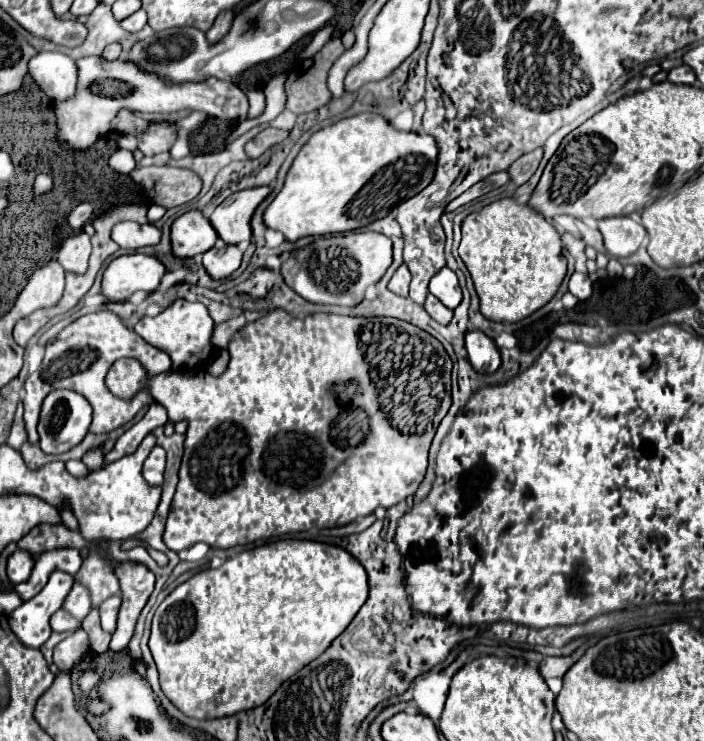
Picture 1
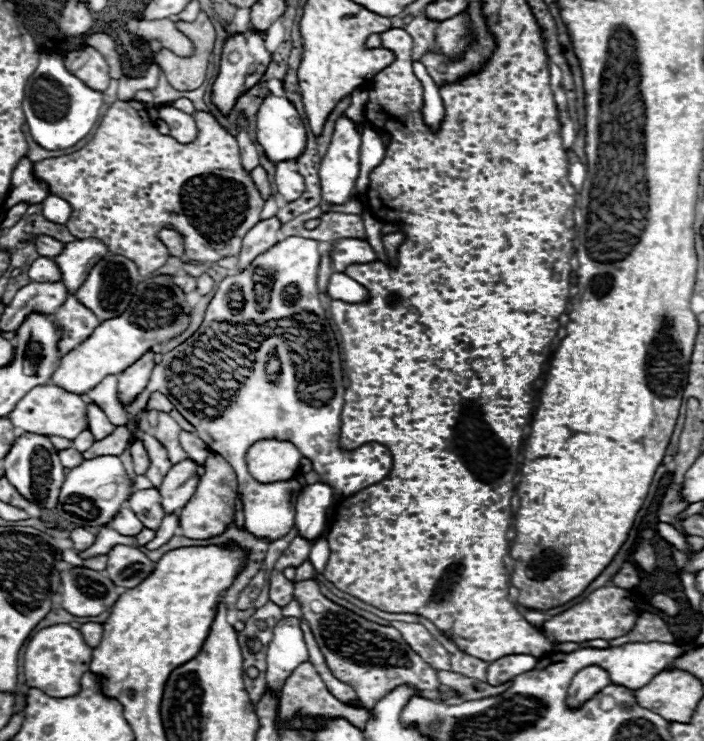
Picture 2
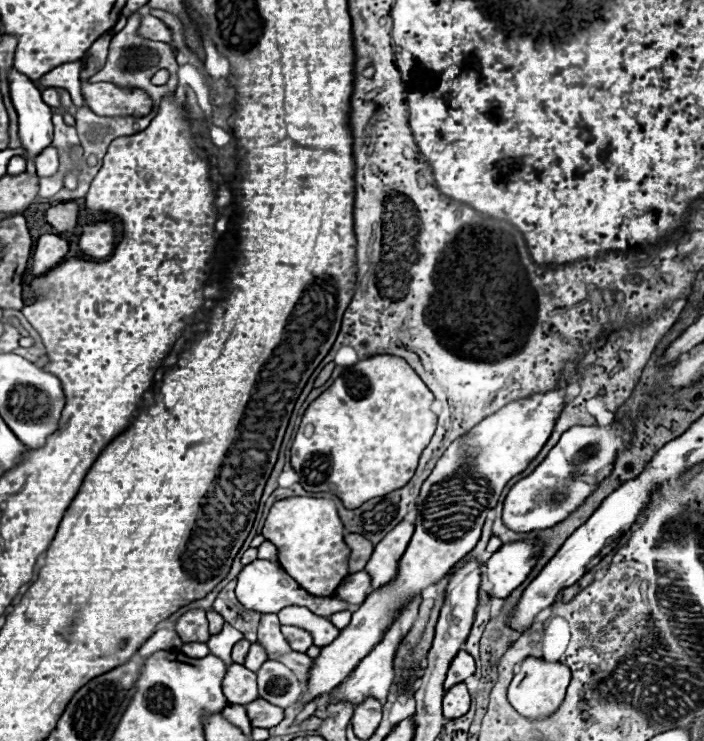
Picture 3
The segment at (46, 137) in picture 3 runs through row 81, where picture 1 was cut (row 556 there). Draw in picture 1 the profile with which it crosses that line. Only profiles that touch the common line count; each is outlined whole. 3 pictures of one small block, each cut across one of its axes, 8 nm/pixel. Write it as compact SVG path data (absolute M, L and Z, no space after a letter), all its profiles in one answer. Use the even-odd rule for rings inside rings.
M16 550L16 552L8 558L8 580L12 582L12 586L28 580L32 568L34 568L32 554L26 552L26 550Z

